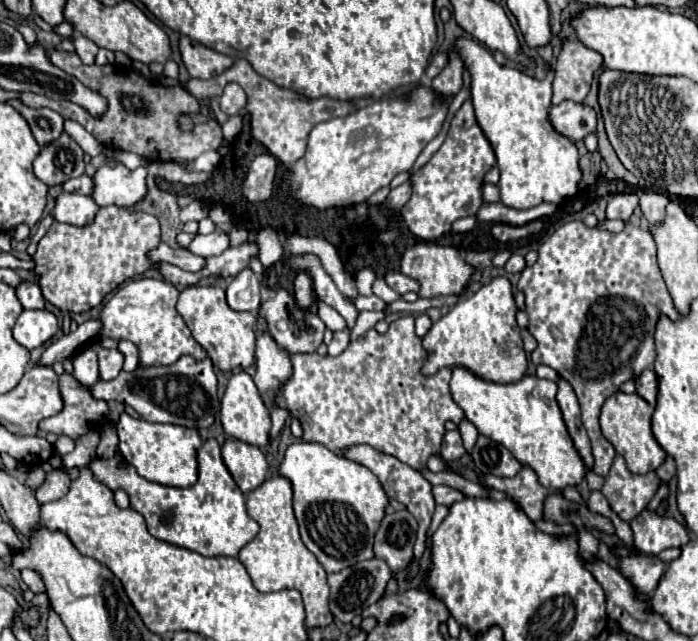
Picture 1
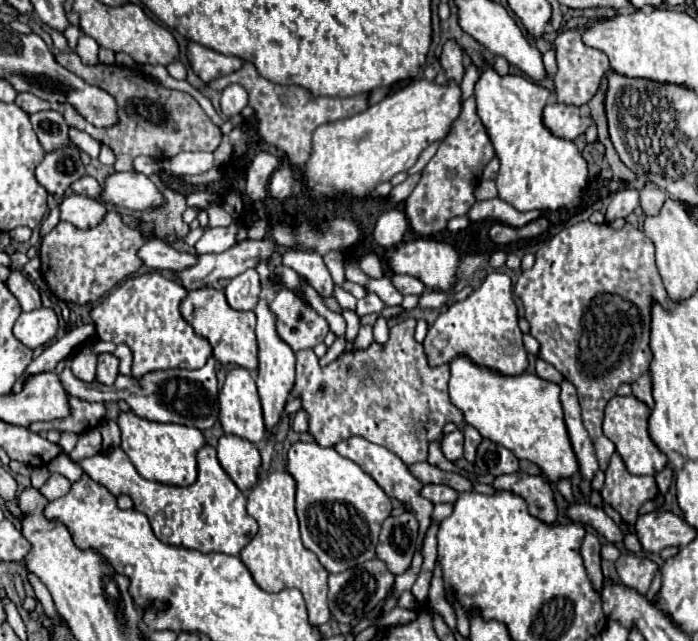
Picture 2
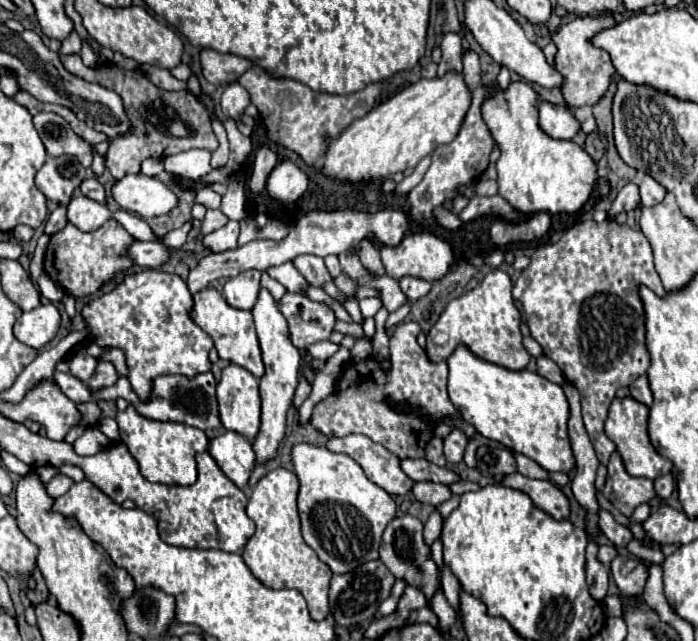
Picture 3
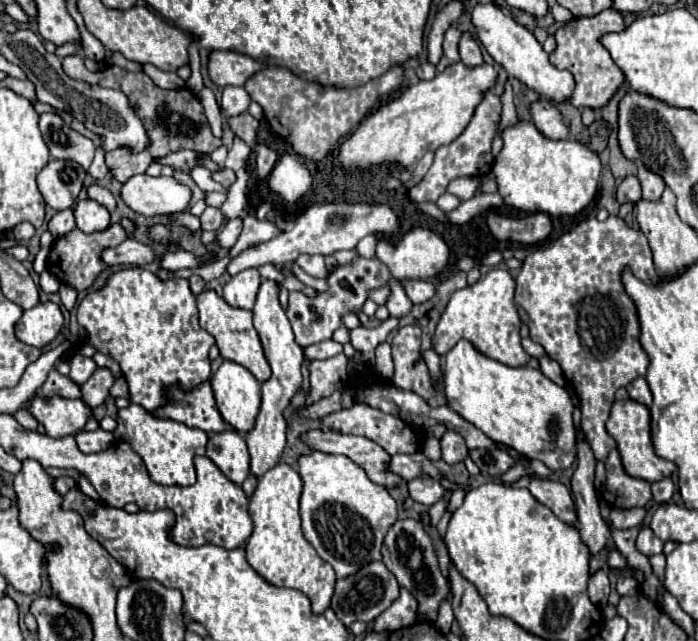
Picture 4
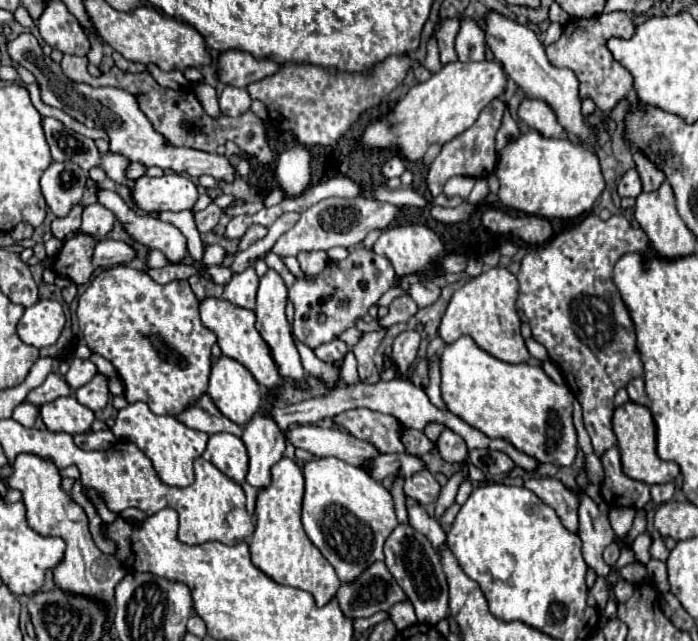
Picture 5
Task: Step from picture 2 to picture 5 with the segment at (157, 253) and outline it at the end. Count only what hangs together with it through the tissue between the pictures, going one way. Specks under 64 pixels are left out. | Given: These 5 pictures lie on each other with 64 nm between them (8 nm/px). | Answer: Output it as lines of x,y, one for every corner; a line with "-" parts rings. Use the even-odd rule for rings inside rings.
100,240
94,246
92,252
92,262
96,268
112,268
118,264
124,264
128,260
132,260
136,256
136,252
132,250
132,246
124,244
124,242
116,242
116,240

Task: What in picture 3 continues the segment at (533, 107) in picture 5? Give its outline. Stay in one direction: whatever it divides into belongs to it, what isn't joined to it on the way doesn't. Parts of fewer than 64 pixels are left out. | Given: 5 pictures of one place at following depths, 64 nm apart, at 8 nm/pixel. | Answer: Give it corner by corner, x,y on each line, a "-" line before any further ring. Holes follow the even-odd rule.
550,102
538,104
538,126
548,136
560,140
572,140
580,130
580,122
566,106
556,106

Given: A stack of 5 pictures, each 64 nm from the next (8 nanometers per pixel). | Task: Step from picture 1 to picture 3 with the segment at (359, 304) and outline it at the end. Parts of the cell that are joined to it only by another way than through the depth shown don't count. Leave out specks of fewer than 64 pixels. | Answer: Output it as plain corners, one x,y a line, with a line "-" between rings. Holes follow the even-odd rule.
364,298
364,300
360,300
360,310
362,310
364,318
372,318
380,310
380,306
382,306
382,302
378,298

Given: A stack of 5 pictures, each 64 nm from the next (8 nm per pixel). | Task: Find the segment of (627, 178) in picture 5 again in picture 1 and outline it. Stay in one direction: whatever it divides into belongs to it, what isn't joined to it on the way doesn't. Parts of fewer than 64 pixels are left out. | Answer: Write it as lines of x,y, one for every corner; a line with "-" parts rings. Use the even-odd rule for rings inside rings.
614,194
608,202
608,208
606,208
606,218
608,220
614,220
614,218
620,218
620,220
628,220
634,212
634,208
638,206
638,196
636,194

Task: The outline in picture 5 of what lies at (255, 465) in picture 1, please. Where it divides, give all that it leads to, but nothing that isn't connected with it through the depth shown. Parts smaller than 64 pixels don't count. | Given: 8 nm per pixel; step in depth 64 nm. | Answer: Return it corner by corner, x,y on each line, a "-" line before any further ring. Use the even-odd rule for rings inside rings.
228,432
212,434
202,458
212,462
222,474
226,474
238,484
246,478
248,452
244,442
238,436
232,436

